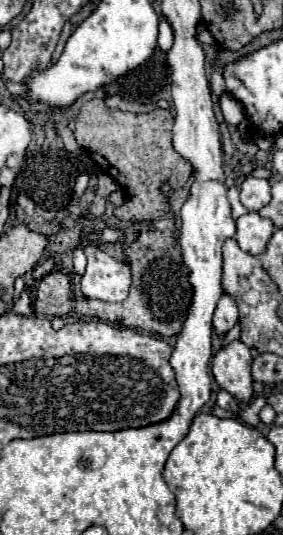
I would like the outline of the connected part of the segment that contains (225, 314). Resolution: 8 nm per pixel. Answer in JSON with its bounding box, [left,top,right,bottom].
[214,294,238,336]

